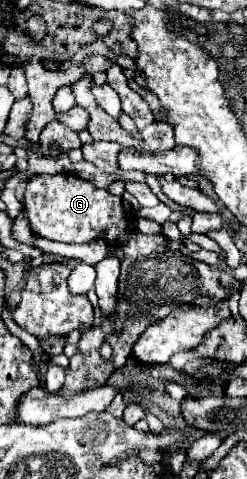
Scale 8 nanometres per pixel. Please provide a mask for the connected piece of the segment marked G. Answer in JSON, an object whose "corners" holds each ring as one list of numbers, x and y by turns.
{"corners":[[76,174,30,178,26,184,24,204,32,232,54,242,66,244,92,242,100,232,104,232,106,242,122,244,126,236,134,232,132,220,124,216,120,196,112,196,108,190,100,190,92,182,86,182]]}

